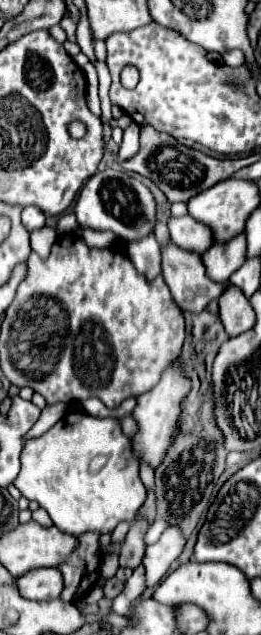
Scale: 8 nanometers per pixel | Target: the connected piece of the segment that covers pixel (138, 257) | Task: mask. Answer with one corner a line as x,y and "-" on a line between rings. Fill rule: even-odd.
150,234
138,241
128,243
127,255
136,264
138,272
146,276
148,280
156,278
162,268
160,268
160,245
154,234

